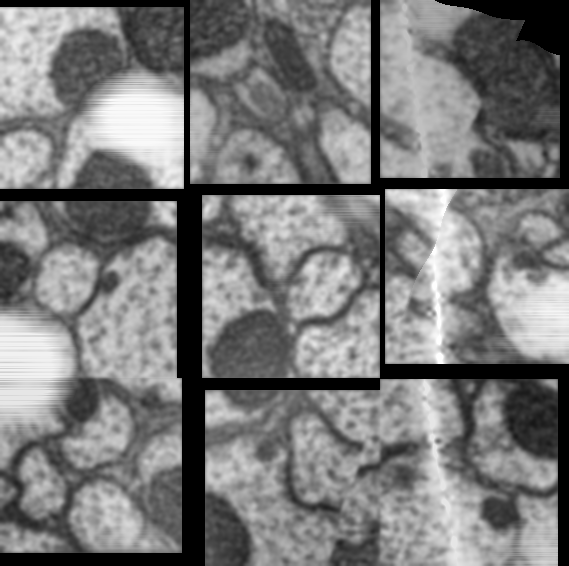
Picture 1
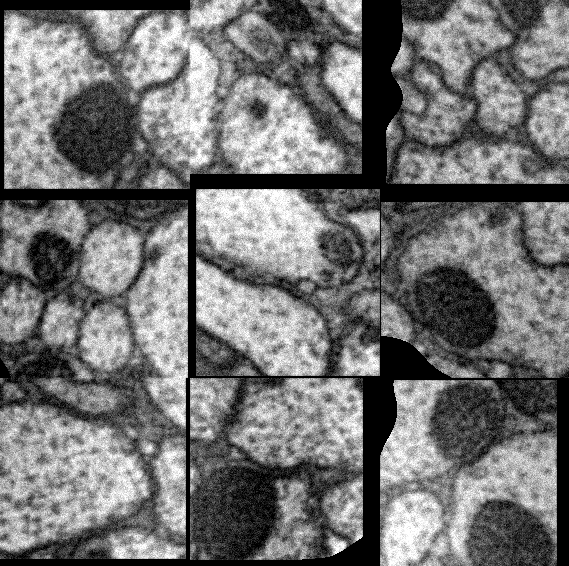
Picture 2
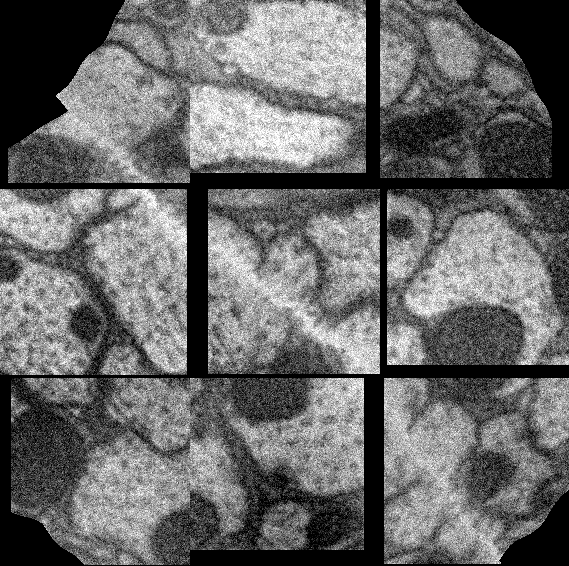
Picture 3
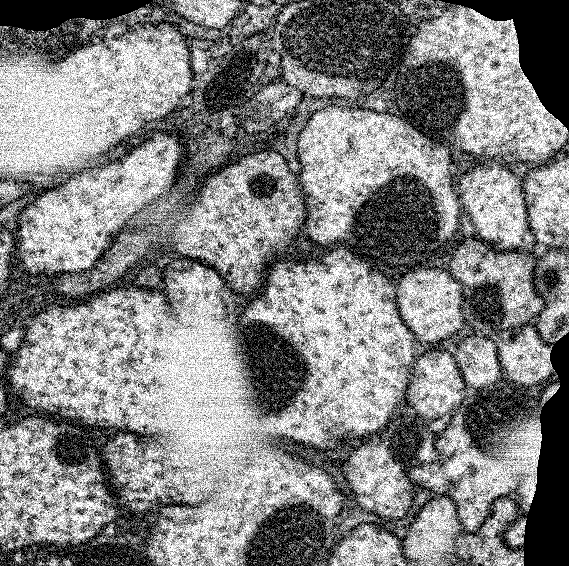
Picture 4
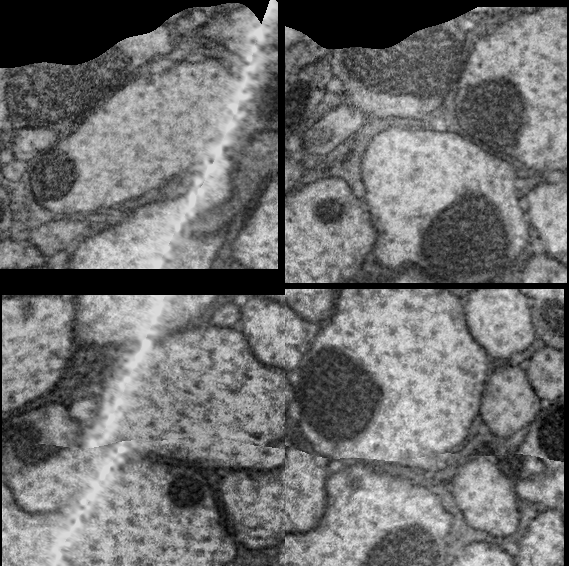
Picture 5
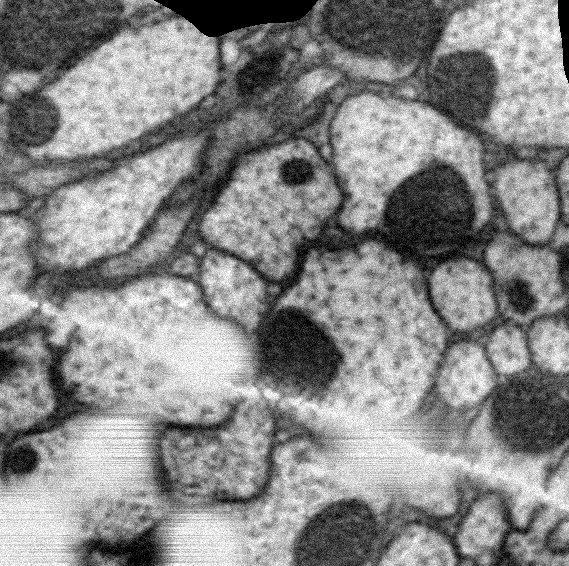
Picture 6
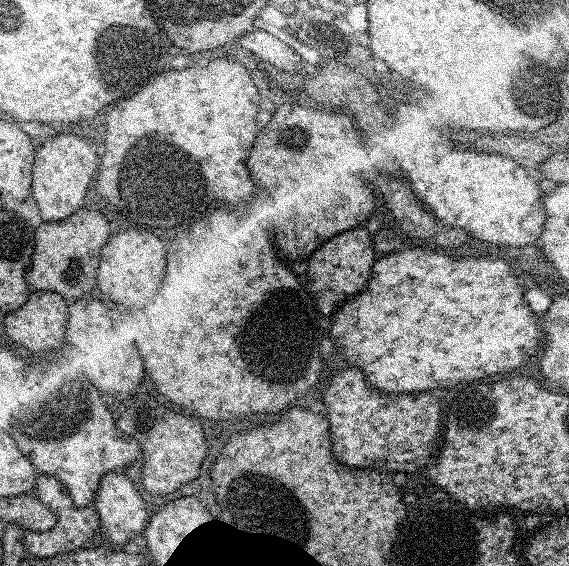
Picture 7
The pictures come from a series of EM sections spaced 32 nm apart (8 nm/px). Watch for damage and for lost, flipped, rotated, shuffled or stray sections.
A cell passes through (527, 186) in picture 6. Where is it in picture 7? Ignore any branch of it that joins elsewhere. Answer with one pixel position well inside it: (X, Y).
(64, 165)

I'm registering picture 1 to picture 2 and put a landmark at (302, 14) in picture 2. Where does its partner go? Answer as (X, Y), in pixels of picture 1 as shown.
(307, 76)

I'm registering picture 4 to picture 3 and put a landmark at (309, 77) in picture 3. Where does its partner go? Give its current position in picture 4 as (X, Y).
(113, 122)

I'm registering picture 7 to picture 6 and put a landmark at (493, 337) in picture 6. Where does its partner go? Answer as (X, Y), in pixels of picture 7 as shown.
(101, 309)

